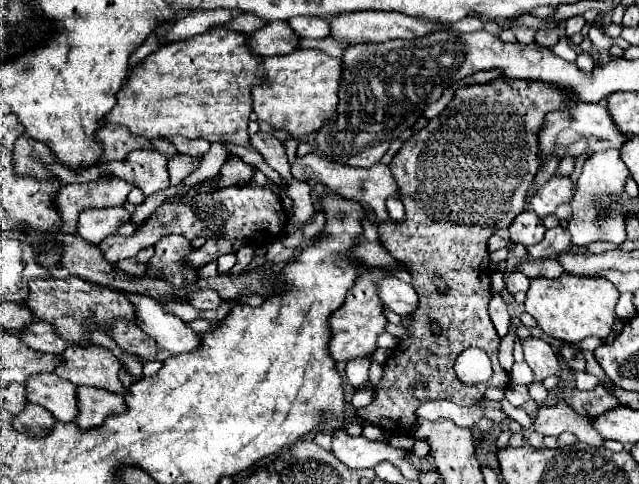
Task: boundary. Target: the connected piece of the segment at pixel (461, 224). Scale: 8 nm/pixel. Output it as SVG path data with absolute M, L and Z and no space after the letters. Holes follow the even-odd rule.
M497 78L489 84L463 86L457 90L453 102L429 122L427 128L413 134L403 148L395 154L391 162L393 178L401 190L401 202L405 206L405 218L401 222L385 220L379 224L379 236L383 246L403 262L413 278L413 288L419 294L419 308L411 316L409 330L411 338L403 340L405 350L395 350L391 360L385 364L385 374L381 384L375 390L375 400L357 410L357 416L365 422L373 422L385 430L385 422L395 422L393 430L397 434L411 434L417 424L415 410L419 404L429 400L451 400L461 406L473 406L483 398L483 392L489 386L509 388L509 374L501 368L497 360L499 336L487 314L487 304L491 296L489 284L489 250L487 240L499 226L509 226L517 214L523 212L527 190L533 186L533 178L539 170L539 148L537 132L541 130L543 116L547 112L559 110L565 106L567 94L547 86L543 82L521 82L511 78ZM435 280L443 280L447 290L439 290ZM433 322L439 326L439 332L433 332ZM465 348L483 348L493 362L493 378L487 384L465 386L453 372L453 362L459 352Z

